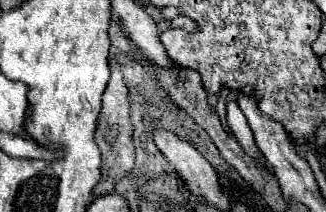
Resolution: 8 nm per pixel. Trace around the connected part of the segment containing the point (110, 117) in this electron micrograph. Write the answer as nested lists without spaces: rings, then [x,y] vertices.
[[[109,60],[111,64],[111,80],[107,84],[107,90],[103,94],[103,108],[97,120],[97,132],[95,142],[101,148],[103,164],[101,164],[101,180],[93,190],[93,196],[101,196],[113,190],[113,184],[117,178],[125,176],[133,164],[135,164],[135,150],[131,140],[131,122],[129,122],[129,102],[127,102],[127,82],[121,70],[121,64],[117,60]]]

